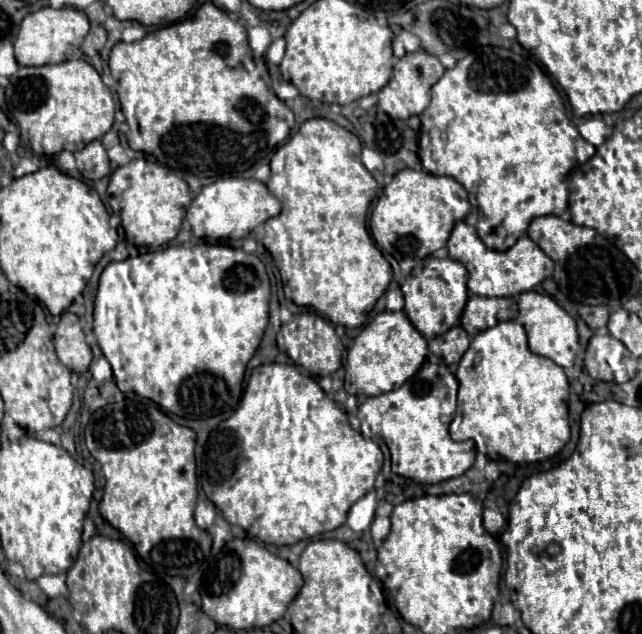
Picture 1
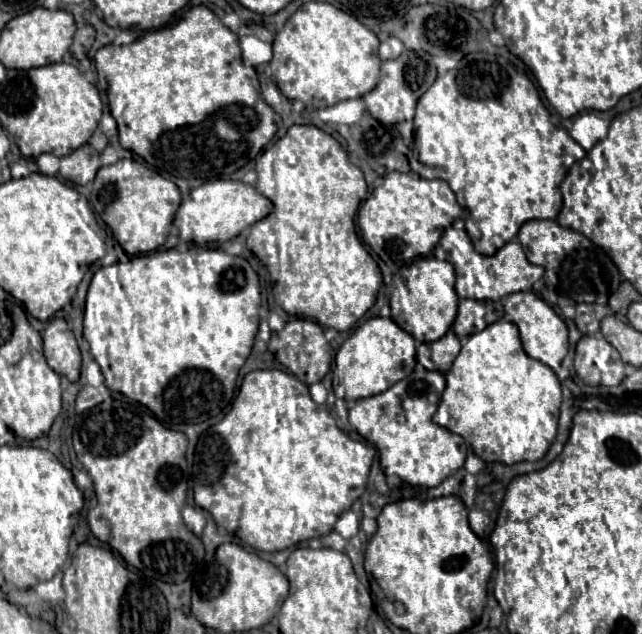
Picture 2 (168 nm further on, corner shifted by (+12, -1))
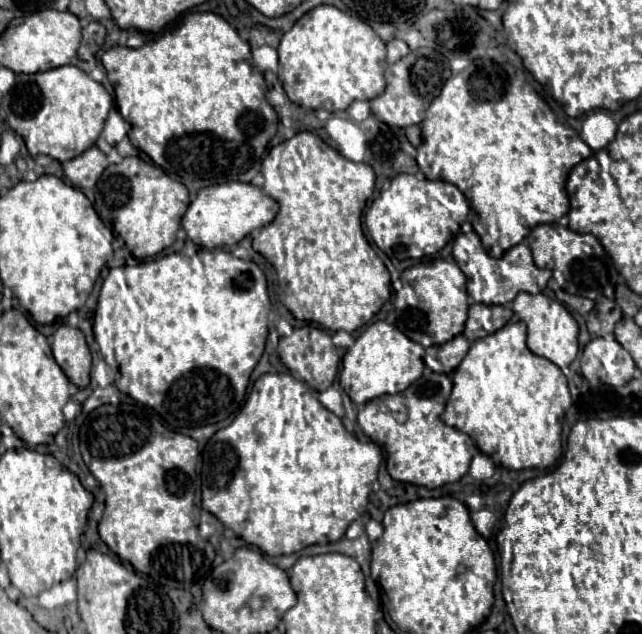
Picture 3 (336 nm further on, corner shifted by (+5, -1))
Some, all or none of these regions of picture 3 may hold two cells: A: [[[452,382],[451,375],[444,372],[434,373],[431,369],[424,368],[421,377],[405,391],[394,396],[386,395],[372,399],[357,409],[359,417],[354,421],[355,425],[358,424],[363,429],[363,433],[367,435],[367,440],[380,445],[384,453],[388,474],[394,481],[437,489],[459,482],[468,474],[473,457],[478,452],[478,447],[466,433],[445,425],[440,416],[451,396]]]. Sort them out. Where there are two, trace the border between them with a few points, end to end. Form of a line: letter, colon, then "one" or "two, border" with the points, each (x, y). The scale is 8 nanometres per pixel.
A: one

